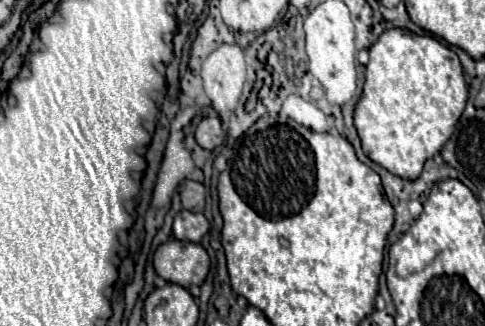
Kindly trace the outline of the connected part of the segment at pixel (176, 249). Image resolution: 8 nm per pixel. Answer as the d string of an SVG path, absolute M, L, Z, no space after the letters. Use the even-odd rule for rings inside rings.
M168 240L162 246L158 246L158 250L154 252L154 268L158 272L158 276L162 276L166 282L178 284L188 288L190 284L202 284L206 274L210 272L210 256L208 252L200 246L200 244L190 244L190 242L182 242L182 240Z

